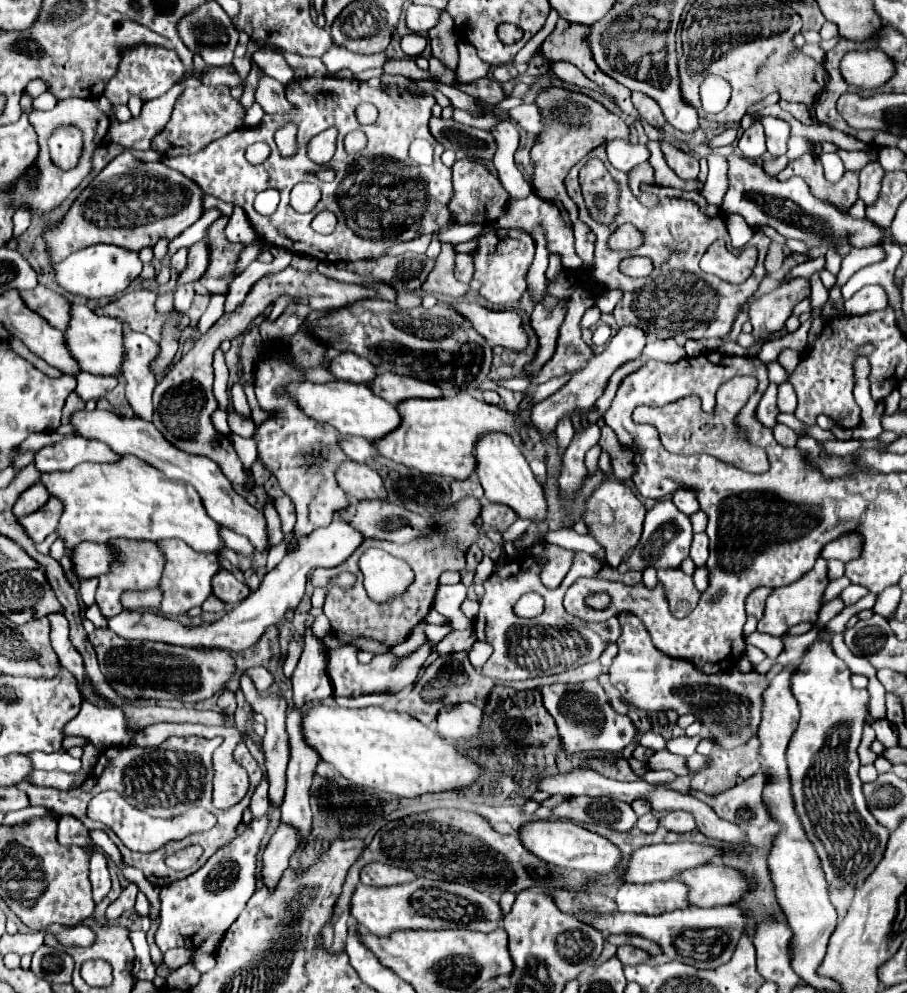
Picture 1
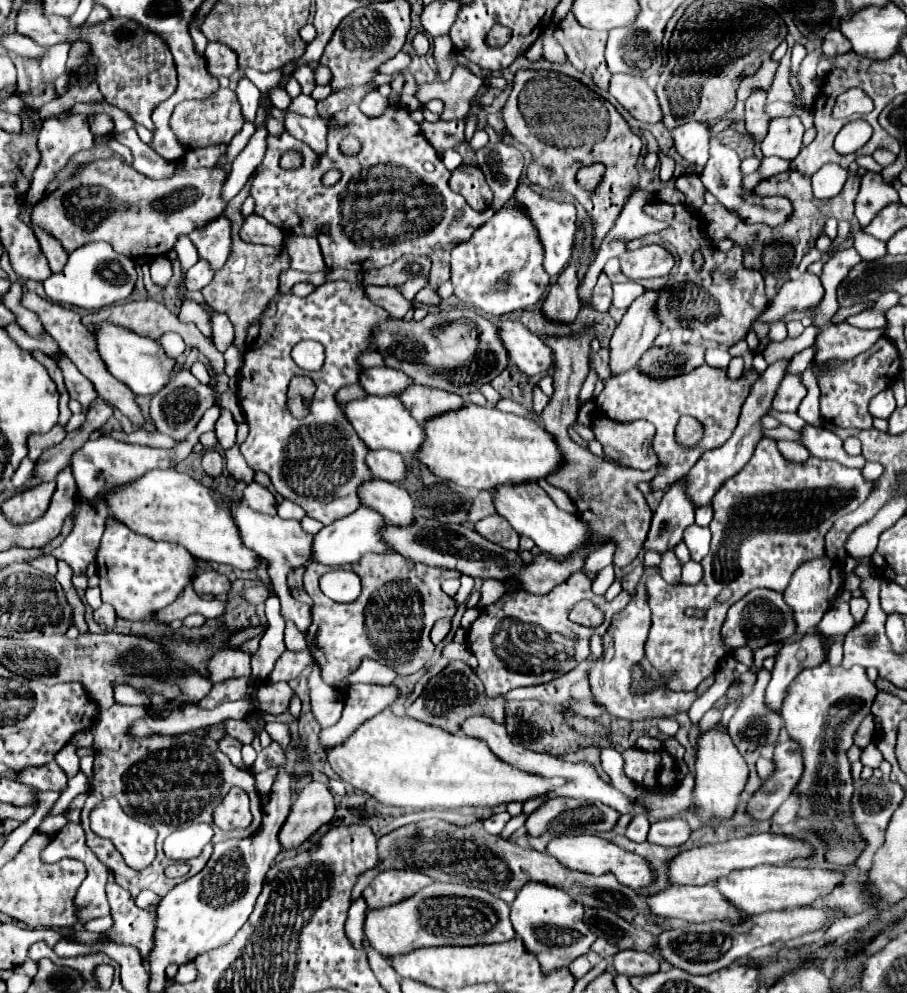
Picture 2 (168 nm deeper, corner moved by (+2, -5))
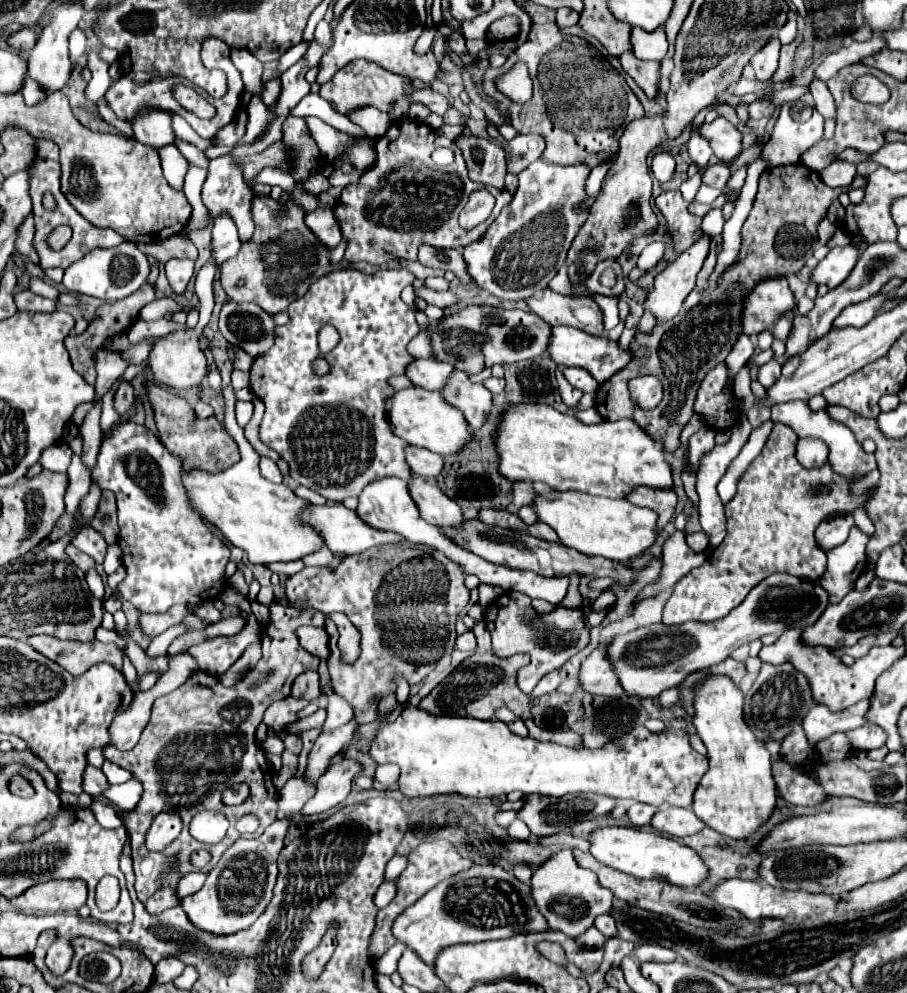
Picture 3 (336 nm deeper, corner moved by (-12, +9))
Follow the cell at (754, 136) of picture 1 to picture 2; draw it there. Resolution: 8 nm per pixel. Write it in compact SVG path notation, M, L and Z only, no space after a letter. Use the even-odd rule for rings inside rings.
M754 92L746 100L746 130L752 134L754 142L762 142L768 134L768 114L766 114L766 92Z

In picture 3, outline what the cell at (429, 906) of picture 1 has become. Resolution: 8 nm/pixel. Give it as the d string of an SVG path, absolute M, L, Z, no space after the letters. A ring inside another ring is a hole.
M474 864L470 870L464 870L450 880L442 880L436 888L432 888L428 894L424 894L416 904L406 908L394 922L394 936L404 942L406 946L414 948L414 952L434 968L436 956L454 944L474 944L474 942L486 942L486 940L502 940L512 938L516 934L534 934L534 932L546 932L550 930L546 918L536 908L530 886L526 882L520 882L512 872L504 870L498 864Z

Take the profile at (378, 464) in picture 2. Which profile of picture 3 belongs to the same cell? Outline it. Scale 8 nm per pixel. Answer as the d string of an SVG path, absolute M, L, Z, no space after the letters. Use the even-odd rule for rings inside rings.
M410 446L410 452L406 452L406 460L412 472L424 478L436 478L444 468L444 458L440 454L434 454L418 446Z

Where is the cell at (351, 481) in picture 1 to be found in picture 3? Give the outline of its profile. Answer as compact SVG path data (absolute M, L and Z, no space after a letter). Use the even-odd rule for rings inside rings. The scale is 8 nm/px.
M420 476L410 478L410 494L414 502L418 504L418 510L422 512L422 518L434 526L450 526L450 528L462 528L466 518L462 514L462 508L448 498L436 482L424 480Z

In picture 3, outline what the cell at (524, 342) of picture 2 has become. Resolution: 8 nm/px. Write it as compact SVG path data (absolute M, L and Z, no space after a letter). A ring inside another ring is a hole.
M554 326L554 336L550 338L550 348L548 348L552 360L562 366L578 366L586 368L598 382L606 382L612 374L628 366L628 362L634 358L630 348L622 350L618 342L606 338L606 336L590 336L584 330L570 328L570 326Z

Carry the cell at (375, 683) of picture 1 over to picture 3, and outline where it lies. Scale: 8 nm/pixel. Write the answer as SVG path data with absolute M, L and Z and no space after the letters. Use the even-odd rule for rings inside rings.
M352 720L352 724L346 724L346 728L338 728L334 732L322 732L318 736L318 740L314 742L314 748L308 754L308 766L304 772L304 778L308 782L316 782L326 768L330 766L330 760L342 750L342 746L352 738L356 730L356 724Z

